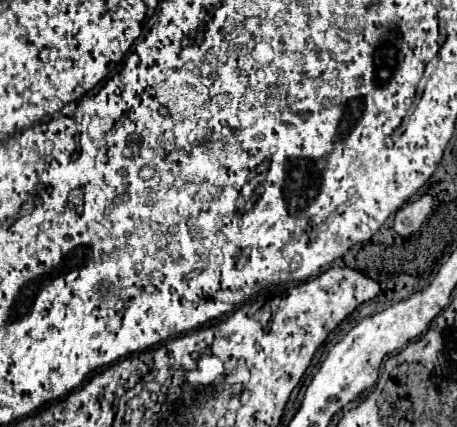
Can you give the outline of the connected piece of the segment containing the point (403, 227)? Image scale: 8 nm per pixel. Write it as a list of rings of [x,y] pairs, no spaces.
[[[425,194],[417,200],[411,201],[411,198],[395,212],[395,222],[393,228],[401,236],[411,236],[413,232],[419,230],[419,226],[425,222],[433,213],[434,199]]]

